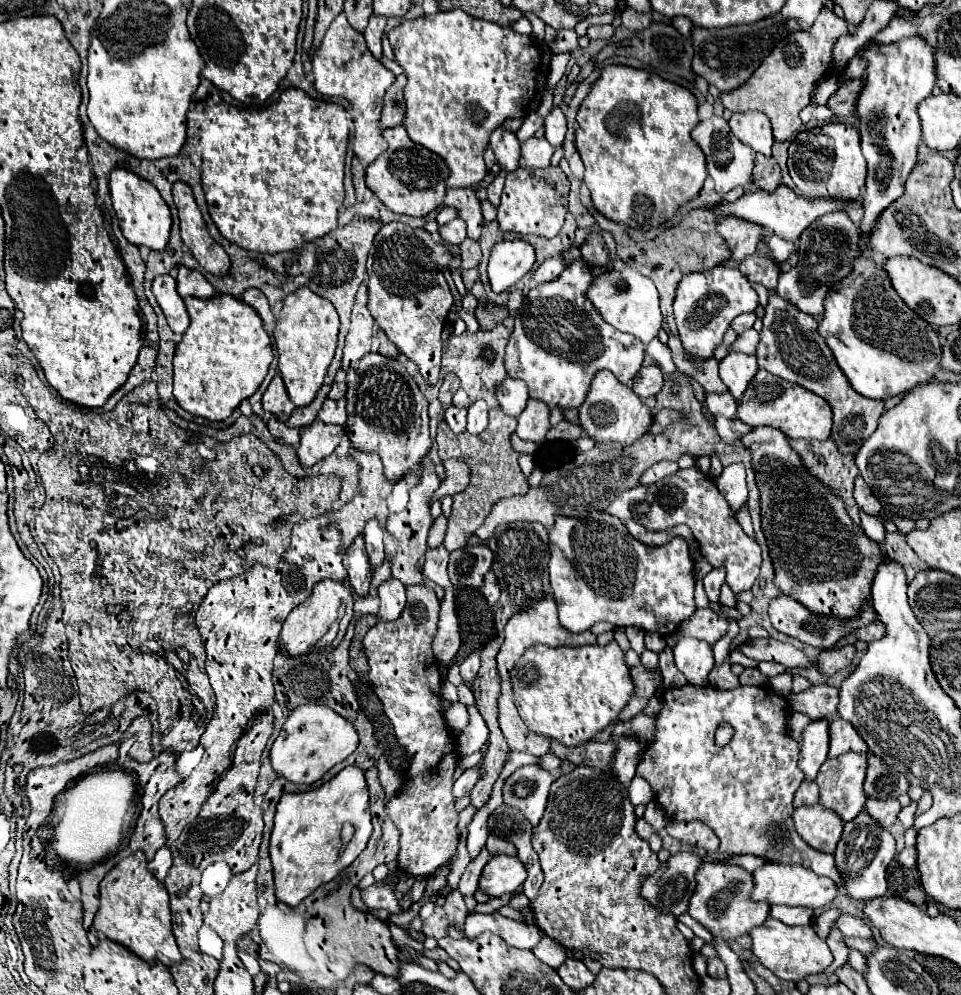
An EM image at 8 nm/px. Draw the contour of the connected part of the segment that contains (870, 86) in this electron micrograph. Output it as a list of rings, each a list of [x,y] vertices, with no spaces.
[[[910,37],[890,45],[870,45],[862,51],[868,61],[868,77],[858,99],[858,129],[862,137],[862,153],[868,161],[866,189],[862,191],[864,217],[860,233],[864,239],[874,231],[882,211],[904,193],[904,183],[916,165],[916,151],[920,145],[920,119],[916,107],[920,99],[932,93],[936,83],[934,47],[926,39]]]

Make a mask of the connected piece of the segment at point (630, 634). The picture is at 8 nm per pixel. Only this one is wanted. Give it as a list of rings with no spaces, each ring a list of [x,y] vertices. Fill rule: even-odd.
[[[627,627],[625,628],[625,633],[629,639],[631,649],[634,650],[638,655],[641,655],[645,649],[644,645],[644,635],[645,632],[637,627]]]

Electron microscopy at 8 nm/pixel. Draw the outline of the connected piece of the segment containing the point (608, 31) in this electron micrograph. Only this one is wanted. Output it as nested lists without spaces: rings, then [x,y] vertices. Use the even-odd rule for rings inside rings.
[[[594,25],[594,27],[588,27],[586,35],[590,39],[610,39],[614,35],[614,27],[612,25]]]

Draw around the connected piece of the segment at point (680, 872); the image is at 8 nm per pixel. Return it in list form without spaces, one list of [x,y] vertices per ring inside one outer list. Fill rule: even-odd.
[[[676,853],[666,863],[658,867],[656,873],[648,875],[640,885],[640,897],[646,899],[656,911],[672,913],[674,917],[682,915],[688,909],[688,899],[696,889],[696,867],[700,867],[702,859],[692,853]]]

